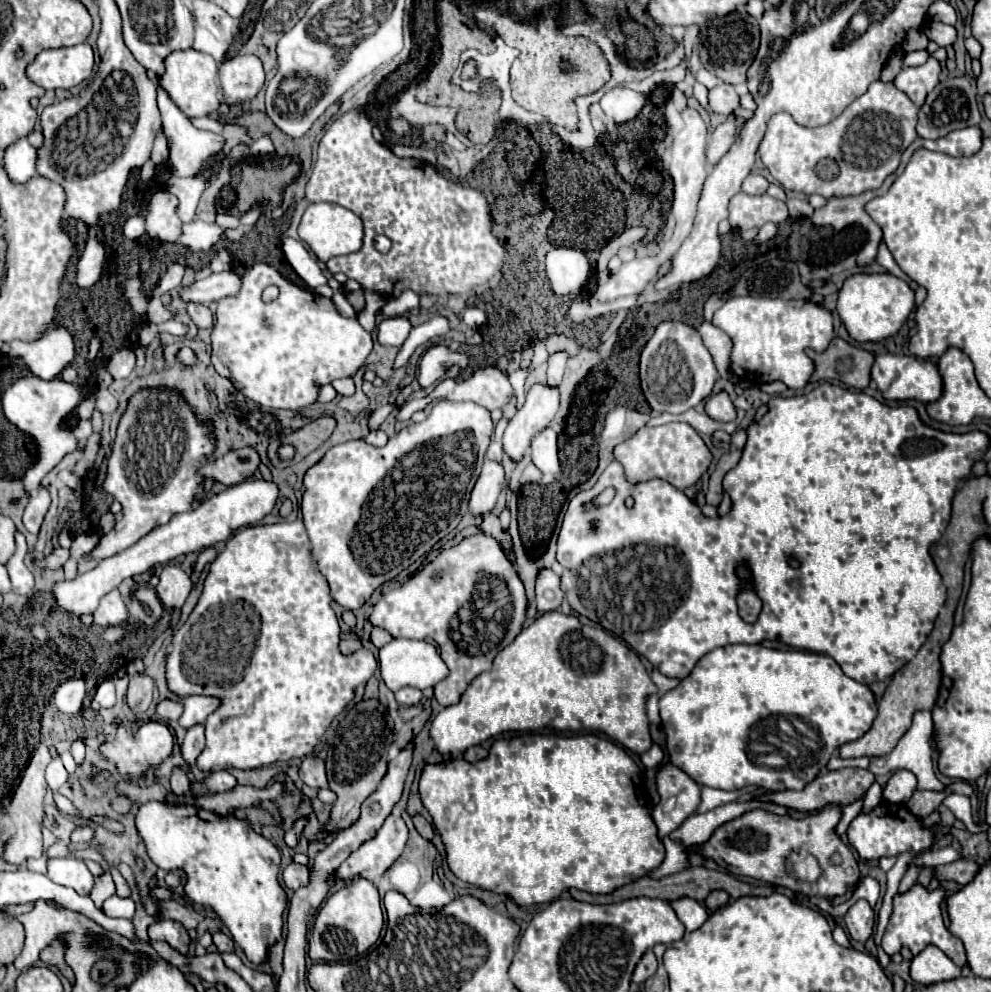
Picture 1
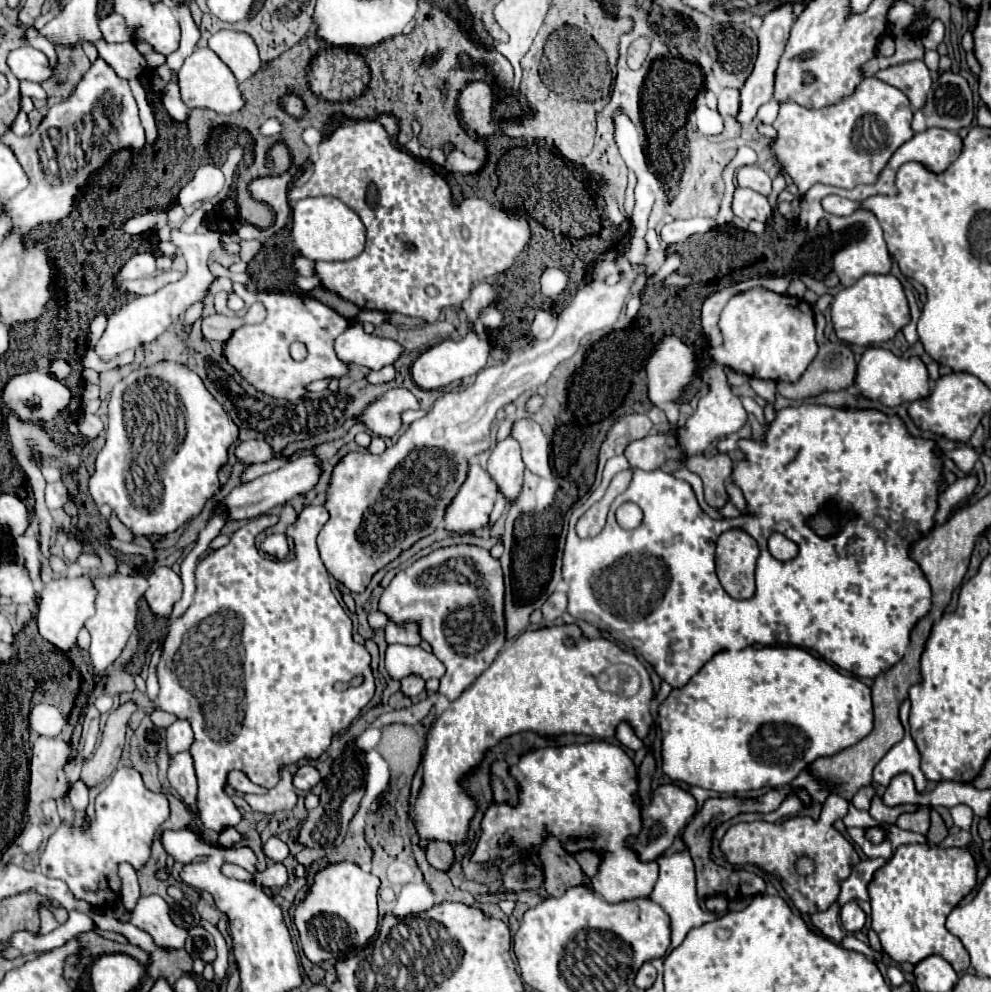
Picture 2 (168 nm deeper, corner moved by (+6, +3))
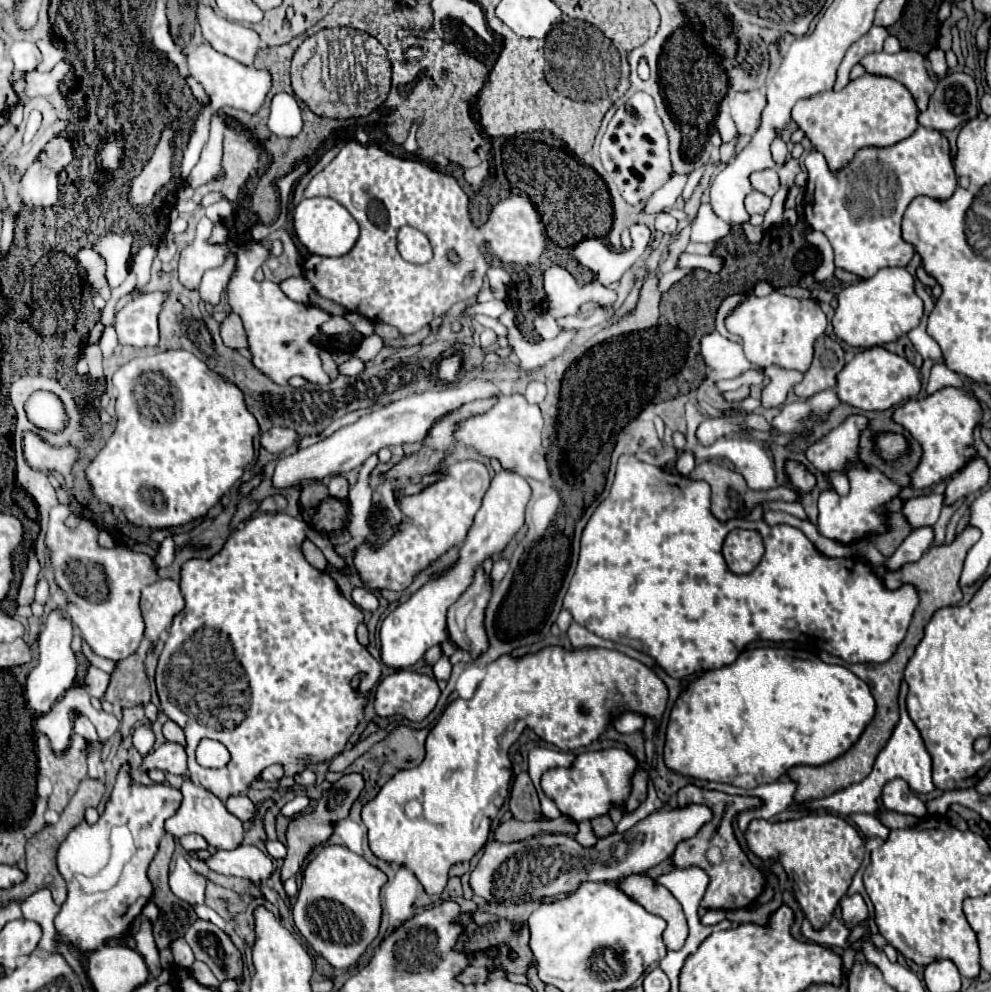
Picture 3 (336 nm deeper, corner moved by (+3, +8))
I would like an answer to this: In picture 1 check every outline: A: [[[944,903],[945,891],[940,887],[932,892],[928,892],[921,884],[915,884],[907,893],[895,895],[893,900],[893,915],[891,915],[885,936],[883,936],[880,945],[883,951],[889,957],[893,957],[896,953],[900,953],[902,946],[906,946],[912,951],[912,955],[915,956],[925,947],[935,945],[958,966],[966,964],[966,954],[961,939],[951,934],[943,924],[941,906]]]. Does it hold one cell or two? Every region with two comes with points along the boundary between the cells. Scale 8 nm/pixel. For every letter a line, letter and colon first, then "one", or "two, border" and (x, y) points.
A: one

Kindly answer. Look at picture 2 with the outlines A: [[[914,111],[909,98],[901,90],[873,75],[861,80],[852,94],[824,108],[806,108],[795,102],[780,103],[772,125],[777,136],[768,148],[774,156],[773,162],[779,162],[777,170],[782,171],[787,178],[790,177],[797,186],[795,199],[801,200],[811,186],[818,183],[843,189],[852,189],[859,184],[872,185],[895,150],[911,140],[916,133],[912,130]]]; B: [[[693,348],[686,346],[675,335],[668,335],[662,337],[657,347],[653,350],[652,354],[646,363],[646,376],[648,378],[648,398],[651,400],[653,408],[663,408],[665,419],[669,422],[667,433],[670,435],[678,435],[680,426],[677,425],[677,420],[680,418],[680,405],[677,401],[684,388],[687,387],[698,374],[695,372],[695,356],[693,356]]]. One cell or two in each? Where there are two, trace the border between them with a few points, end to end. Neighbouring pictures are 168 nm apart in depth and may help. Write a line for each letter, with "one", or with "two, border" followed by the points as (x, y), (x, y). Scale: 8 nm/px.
A: one
B: one

